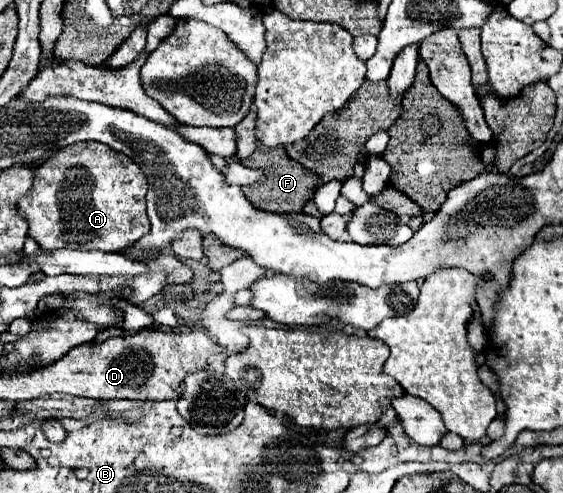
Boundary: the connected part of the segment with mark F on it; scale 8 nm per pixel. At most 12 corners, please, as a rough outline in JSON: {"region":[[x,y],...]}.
{"region":[[259,143],[255,155],[233,159],[263,169],[259,183],[243,187],[255,207],[303,213],[319,175],[283,147]]}

